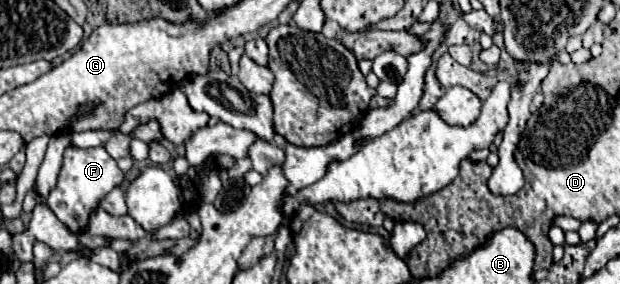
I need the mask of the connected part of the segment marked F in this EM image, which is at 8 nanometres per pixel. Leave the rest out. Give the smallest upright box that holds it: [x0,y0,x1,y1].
[45,144,123,234]

